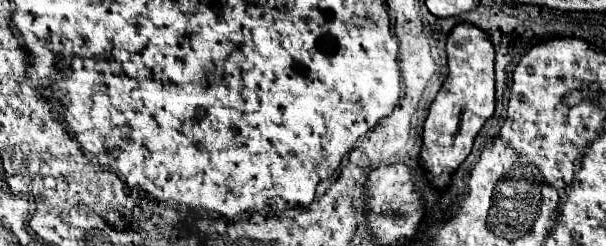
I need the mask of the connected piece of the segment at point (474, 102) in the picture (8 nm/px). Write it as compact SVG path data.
M457 24L447 38L447 58L449 76L423 124L421 166L427 168L427 178L435 188L447 186L451 174L469 156L475 136L495 112L495 46L489 36L473 24Z

